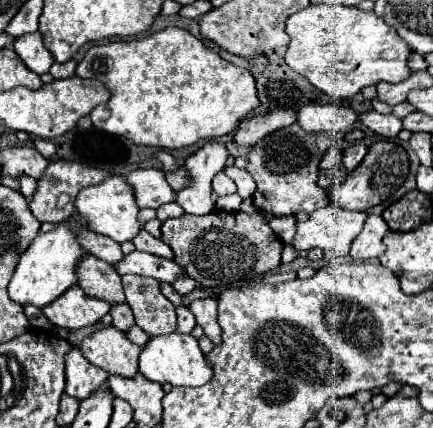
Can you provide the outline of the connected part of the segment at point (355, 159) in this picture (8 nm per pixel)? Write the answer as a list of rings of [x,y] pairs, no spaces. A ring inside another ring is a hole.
[[[353,144],[353,146],[349,146],[345,150],[345,156],[343,156],[343,166],[347,168],[347,172],[355,170],[361,164],[361,160],[365,158],[365,154],[367,154],[367,146],[365,144]]]

